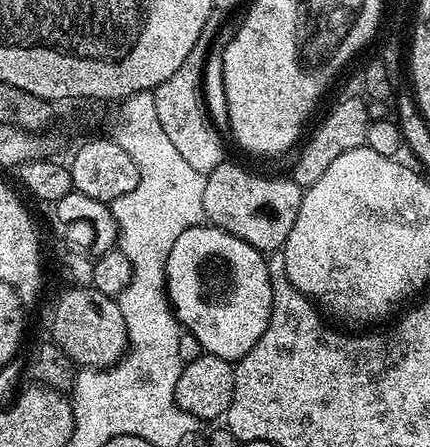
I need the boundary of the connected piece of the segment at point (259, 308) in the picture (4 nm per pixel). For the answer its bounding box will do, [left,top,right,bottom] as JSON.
[165,224,271,364]

